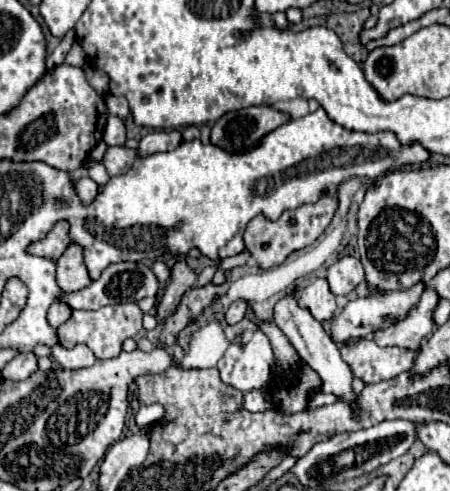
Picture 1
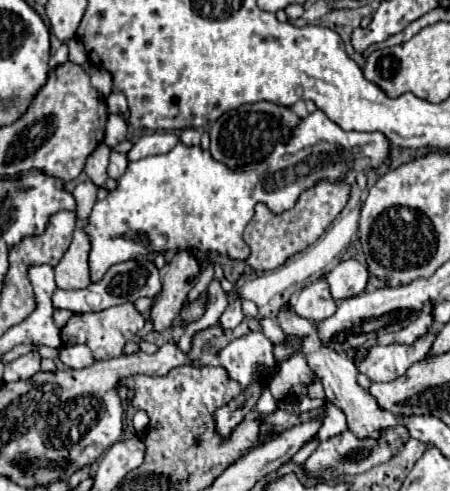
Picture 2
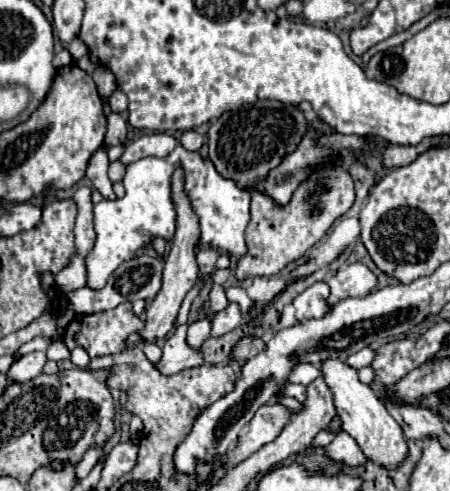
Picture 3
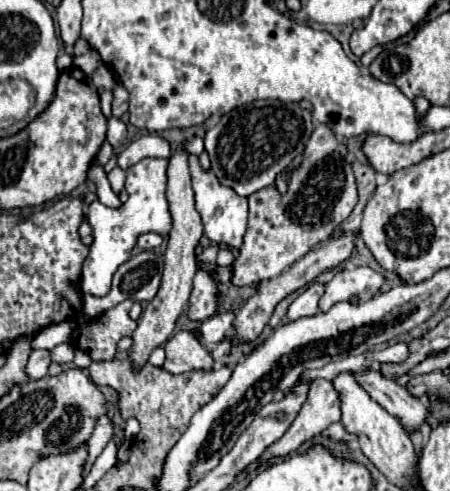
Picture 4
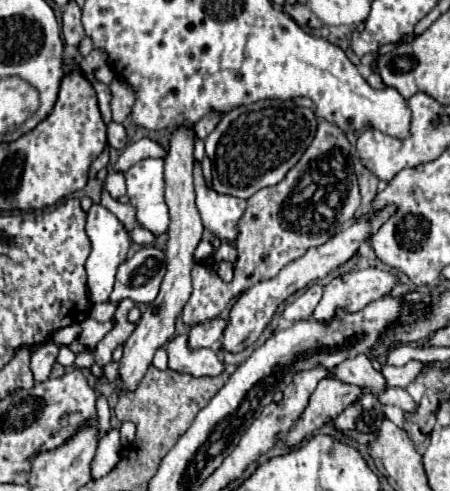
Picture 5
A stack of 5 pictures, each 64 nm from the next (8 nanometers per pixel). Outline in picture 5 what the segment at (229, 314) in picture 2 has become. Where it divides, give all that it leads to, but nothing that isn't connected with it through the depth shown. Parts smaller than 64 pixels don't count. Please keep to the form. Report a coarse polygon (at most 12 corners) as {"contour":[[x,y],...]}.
{"contour":[[224,318],[192,326],[188,346],[214,348],[226,326]]}

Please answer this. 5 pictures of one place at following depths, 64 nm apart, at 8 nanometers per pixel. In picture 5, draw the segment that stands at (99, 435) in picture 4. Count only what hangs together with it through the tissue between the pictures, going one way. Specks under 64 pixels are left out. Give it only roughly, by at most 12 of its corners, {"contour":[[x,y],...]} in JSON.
{"contour":[[98,394],[100,436],[110,430],[110,408],[104,394]]}

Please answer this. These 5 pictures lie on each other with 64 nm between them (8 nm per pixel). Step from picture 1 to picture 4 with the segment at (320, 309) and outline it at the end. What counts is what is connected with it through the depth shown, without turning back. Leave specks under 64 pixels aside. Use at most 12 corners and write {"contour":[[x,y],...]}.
{"contour":[[310,284],[288,308],[288,320],[314,316],[324,284]]}

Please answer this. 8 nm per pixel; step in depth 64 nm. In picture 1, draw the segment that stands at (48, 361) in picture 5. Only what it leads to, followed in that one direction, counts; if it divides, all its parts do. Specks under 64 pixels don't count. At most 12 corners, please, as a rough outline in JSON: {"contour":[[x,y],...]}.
{"contour":[[34,352],[18,354],[4,366],[2,376],[26,380],[38,370]]}

